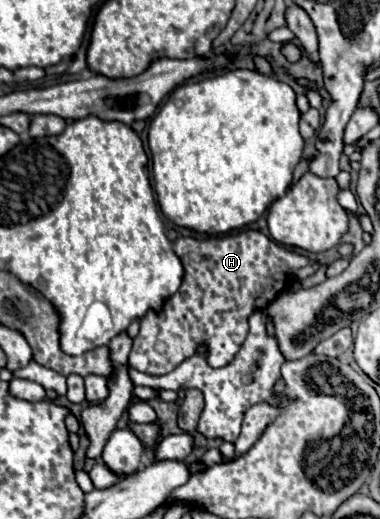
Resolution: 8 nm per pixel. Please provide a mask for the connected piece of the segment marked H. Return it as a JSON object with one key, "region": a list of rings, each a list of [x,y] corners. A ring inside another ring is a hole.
{"region":[[[242,229],[233,234],[221,236],[207,236],[193,238],[181,236],[174,242],[174,252],[178,254],[182,266],[184,266],[184,278],[182,286],[176,294],[164,300],[160,312],[150,310],[142,322],[140,332],[134,338],[128,366],[136,368],[146,374],[168,374],[172,368],[180,366],[186,358],[194,356],[198,348],[206,346],[206,362],[212,368],[220,368],[236,356],[240,350],[246,334],[248,334],[248,316],[256,312],[256,308],[266,308],[280,292],[284,292],[290,284],[290,272],[296,268],[302,268],[308,264],[306,256],[288,252],[284,246],[276,244],[261,231]]]}

